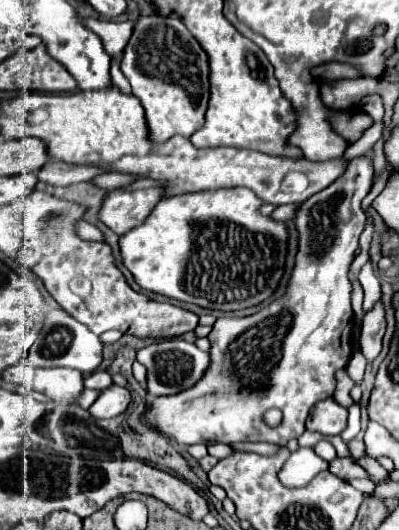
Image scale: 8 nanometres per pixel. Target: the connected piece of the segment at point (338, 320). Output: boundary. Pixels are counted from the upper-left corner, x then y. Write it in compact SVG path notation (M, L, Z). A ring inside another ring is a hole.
M372 150L366 152L364 156L358 156L354 158L348 166L346 166L346 172L342 174L342 178L338 178L334 184L330 184L328 188L324 188L322 192L310 196L306 202L302 202L298 214L296 214L296 226L300 230L300 246L298 246L298 254L296 254L296 266L294 266L294 272L292 272L292 278L290 278L290 284L288 284L288 290L284 292L284 296L276 302L272 302L270 306L266 306L264 310L260 310L258 314L254 316L244 316L244 318L230 318L230 316L224 316L224 318L218 318L212 326L212 332L208 334L208 340L210 340L210 356L212 356L212 364L208 366L208 370L204 372L204 376L188 390L184 392L178 392L178 394L172 394L172 396L158 396L154 398L152 402L148 402L146 406L146 412L144 412L144 426L148 426L150 430L156 430L160 432L162 436L172 436L178 444L184 444L184 446L190 446L190 444L214 444L214 442L224 442L224 444L234 444L234 442L274 442L274 444L286 444L290 438L298 438L306 428L304 428L304 422L308 418L308 412L310 408L318 402L318 400L324 400L324 398L330 398L334 394L334 388L336 388L336 372L338 370L344 370L348 366L348 362L352 360L352 328L354 328L354 312L352 312L352 306L350 306L350 294L352 294L352 284L348 280L348 270L350 270L350 264L356 256L356 250L358 250L358 238L364 230L364 224L366 224L366 214L362 212L360 204L362 200L366 198L366 194L372 190L372 174L374 174L374 168L372 168ZM270 408L278 408L284 416L282 416L282 422L278 426L268 426L264 422L264 412L268 412Z

